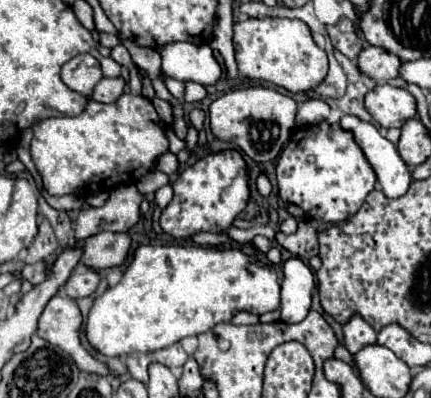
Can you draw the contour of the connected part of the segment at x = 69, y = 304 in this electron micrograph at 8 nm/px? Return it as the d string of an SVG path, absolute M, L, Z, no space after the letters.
M53 295L39 317L37 335L69 353L81 371L109 375L107 365L93 359L79 343L81 321L81 311L73 299Z

